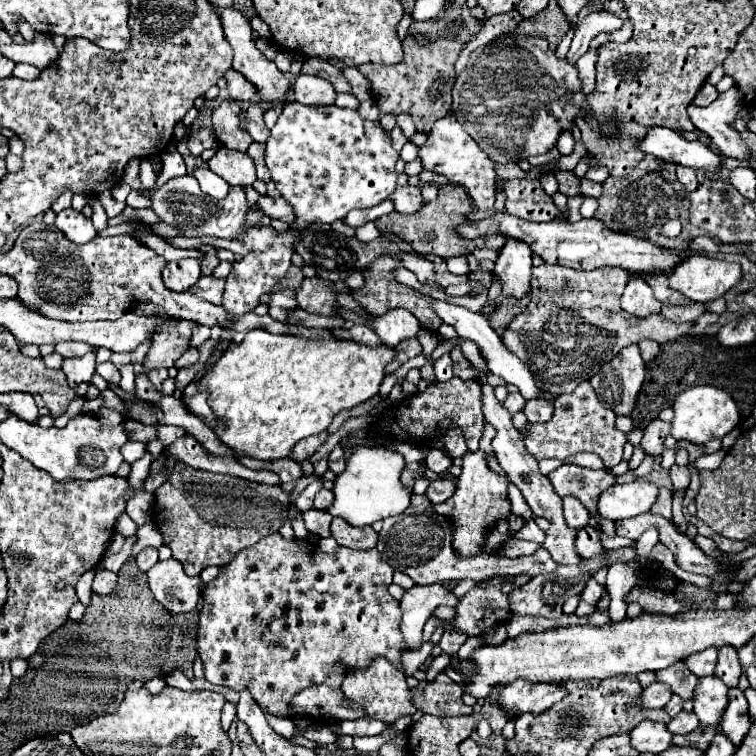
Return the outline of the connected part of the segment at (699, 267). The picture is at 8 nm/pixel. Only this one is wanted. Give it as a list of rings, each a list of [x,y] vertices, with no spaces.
[[[707,255],[687,257],[671,275],[673,289],[683,293],[691,301],[713,301],[723,297],[731,287],[743,279],[741,265]]]

